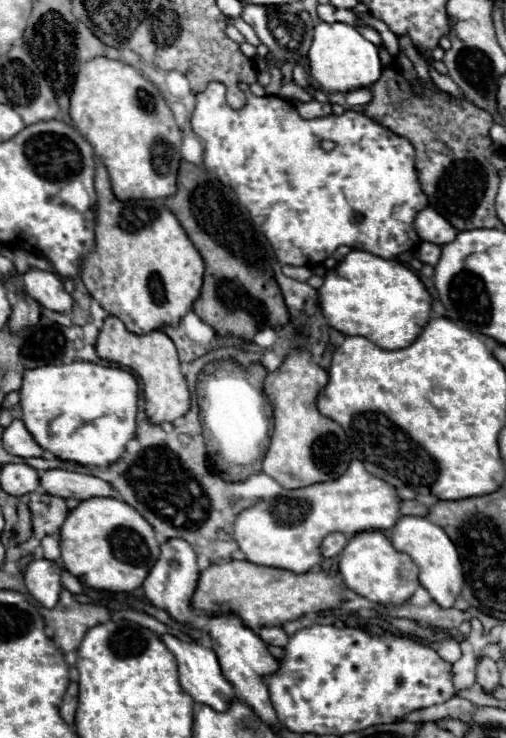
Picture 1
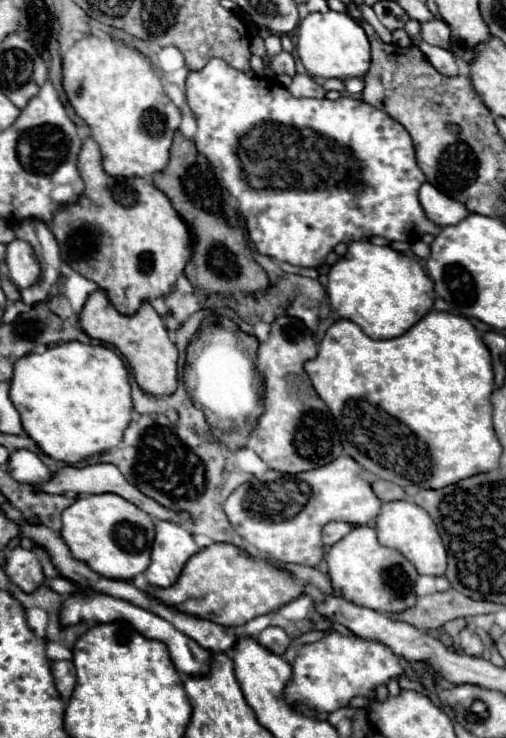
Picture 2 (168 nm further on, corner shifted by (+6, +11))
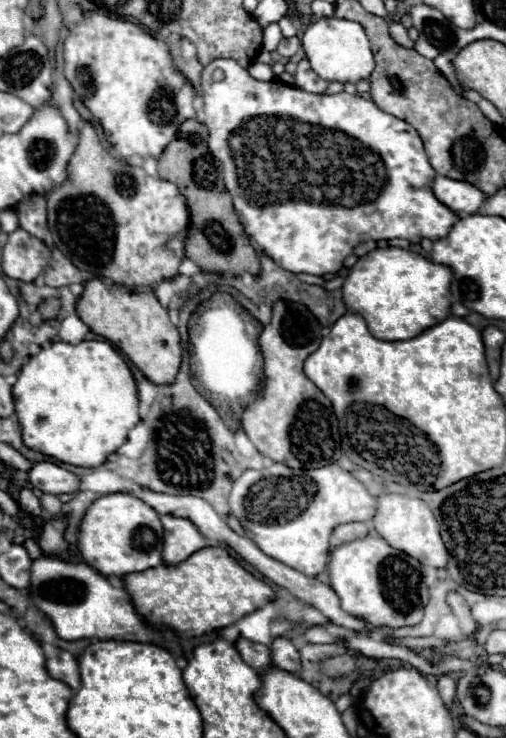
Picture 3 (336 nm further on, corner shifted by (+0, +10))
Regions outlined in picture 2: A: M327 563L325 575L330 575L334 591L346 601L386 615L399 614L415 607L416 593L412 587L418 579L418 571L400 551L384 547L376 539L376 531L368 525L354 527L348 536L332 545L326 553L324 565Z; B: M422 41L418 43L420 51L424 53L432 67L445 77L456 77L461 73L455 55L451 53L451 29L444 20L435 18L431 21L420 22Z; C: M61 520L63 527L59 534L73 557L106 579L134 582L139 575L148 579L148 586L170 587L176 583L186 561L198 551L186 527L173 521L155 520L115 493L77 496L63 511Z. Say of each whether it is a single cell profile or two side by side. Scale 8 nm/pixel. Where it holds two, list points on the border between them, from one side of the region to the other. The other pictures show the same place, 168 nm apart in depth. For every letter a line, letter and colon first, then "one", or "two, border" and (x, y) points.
A: one
B: two, border (422, 41), (424, 40), (436, 47), (450, 50)
C: two, border (155, 520), (150, 561), (142, 575)

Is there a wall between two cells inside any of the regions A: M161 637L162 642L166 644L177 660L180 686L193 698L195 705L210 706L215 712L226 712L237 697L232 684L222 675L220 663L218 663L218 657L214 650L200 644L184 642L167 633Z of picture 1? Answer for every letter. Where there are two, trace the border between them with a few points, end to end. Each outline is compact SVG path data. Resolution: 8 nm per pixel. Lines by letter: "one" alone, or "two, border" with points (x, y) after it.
A: one

